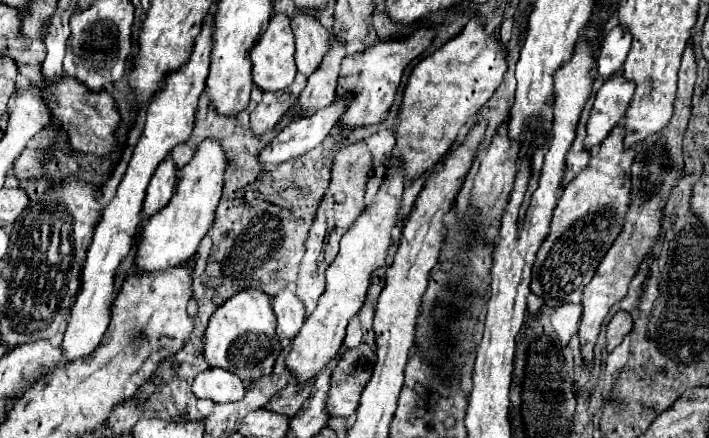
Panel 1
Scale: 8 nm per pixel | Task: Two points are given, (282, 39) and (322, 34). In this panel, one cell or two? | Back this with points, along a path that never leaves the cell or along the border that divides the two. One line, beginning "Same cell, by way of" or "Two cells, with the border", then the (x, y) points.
Two cells, with the border (291, 18), (291, 27), (293, 30), (293, 35), (295, 36), (296, 45), (294, 58), (296, 61), (296, 68), (298, 74)

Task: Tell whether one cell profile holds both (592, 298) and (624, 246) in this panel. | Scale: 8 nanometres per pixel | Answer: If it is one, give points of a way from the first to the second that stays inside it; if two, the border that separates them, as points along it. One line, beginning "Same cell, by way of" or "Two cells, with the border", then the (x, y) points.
Same cell, by way of (614, 274)

